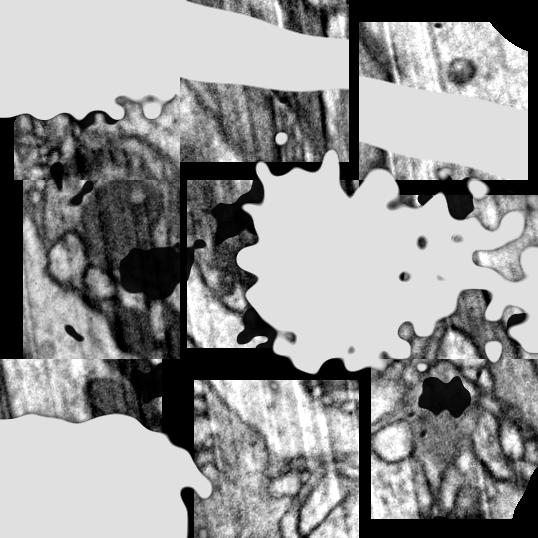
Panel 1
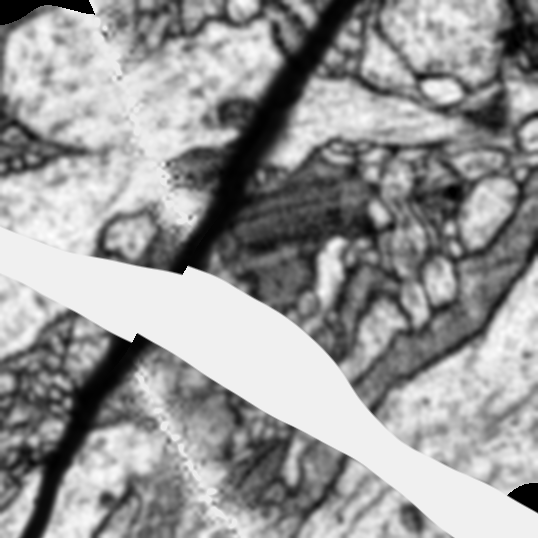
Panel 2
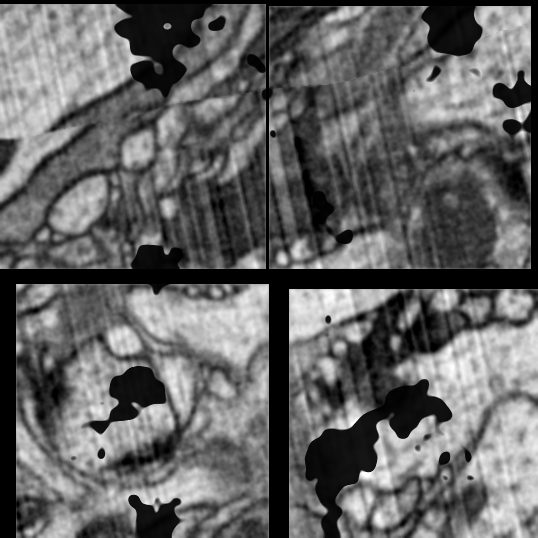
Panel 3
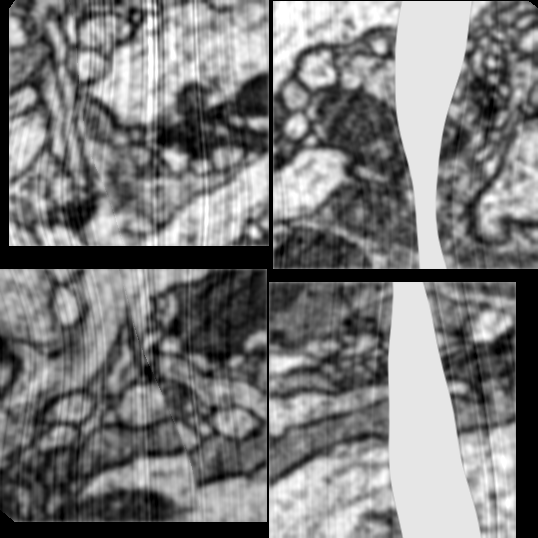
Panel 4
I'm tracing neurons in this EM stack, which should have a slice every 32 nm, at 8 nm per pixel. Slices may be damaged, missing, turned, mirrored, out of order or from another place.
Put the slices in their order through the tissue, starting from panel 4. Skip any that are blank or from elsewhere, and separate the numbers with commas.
4, 2, 3, 1

